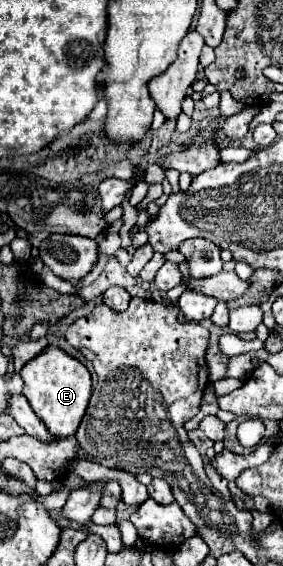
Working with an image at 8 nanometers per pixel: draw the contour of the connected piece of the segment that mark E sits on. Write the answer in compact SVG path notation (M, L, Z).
M49 347L21 369L21 377L25 383L23 395L29 399L31 409L45 423L49 433L55 435L55 439L75 435L91 397L91 375L87 367L65 351Z

